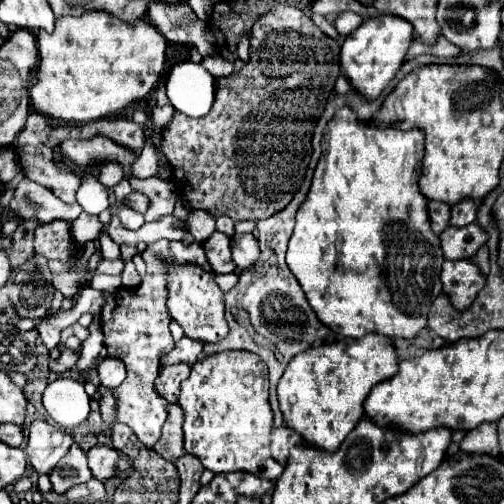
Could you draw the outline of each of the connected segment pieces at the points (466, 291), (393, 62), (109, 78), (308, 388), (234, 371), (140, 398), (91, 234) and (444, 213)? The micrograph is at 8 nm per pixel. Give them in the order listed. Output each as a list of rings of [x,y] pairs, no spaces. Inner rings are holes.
[[[469,258],[469,260],[445,260],[441,282],[443,290],[449,294],[451,304],[457,310],[465,310],[477,292],[483,288],[483,272],[481,268]]]
[[[385,14],[363,20],[363,24],[355,32],[351,32],[341,46],[343,74],[351,80],[357,92],[361,92],[367,100],[371,98],[375,100],[403,66],[411,42],[413,42],[413,26],[403,18]]]
[[[107,12],[57,18],[53,32],[37,34],[39,60],[29,96],[37,112],[65,122],[95,122],[145,98],[159,82],[167,40],[149,20],[127,24]]]
[[[373,332],[359,340],[345,338],[301,352],[291,364],[287,364],[287,372],[283,372],[277,386],[285,422],[301,434],[307,444],[327,452],[337,450],[351,428],[355,428],[357,420],[365,414],[363,402],[371,388],[377,382],[395,376],[399,362],[399,352],[393,340]]]
[[[217,352],[195,366],[191,366],[191,376],[181,384],[179,404],[185,412],[183,434],[185,434],[185,450],[201,460],[205,468],[215,474],[223,472],[251,472],[255,476],[277,480],[283,472],[283,466],[271,456],[271,430],[273,430],[273,410],[269,406],[269,380],[267,366],[253,352]]]
[[[153,242],[145,248],[141,254],[147,264],[145,280],[137,288],[119,288],[117,292],[103,292],[103,310],[101,310],[101,330],[105,336],[105,348],[107,356],[119,358],[127,368],[127,378],[113,388],[115,392],[115,418],[117,422],[127,424],[137,438],[153,448],[161,436],[163,422],[167,420],[167,402],[161,400],[159,392],[155,392],[155,378],[159,376],[159,360],[163,354],[171,352],[175,346],[173,336],[169,332],[171,316],[165,306],[167,298],[167,282],[163,276],[163,264],[159,264],[155,254],[163,254],[167,260],[179,260],[179,262],[197,262],[201,266],[209,266],[205,252],[201,244],[193,242],[185,246],[183,242]]]
[[[81,212],[79,218],[75,218],[71,222],[71,234],[77,242],[87,242],[87,240],[95,240],[101,234],[101,220],[99,216]]]
[[[429,200],[429,218],[431,218],[433,232],[439,234],[439,232],[443,232],[445,228],[449,228],[449,224],[447,224],[449,216],[451,216],[451,206],[449,206],[449,204]]]

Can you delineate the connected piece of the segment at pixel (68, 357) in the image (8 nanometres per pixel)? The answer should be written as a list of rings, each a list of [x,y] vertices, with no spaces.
[[[63,350],[58,359],[49,359],[49,369],[51,372],[58,374],[69,372],[69,370],[77,364],[77,358],[79,358],[77,354],[73,354],[73,352],[69,352],[69,350]]]

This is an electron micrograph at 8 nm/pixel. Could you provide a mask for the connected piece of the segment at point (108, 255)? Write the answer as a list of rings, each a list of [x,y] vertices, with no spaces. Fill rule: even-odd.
[[[102,233],[99,237],[99,242],[104,260],[114,261],[121,258],[120,246],[113,242],[108,234]]]

